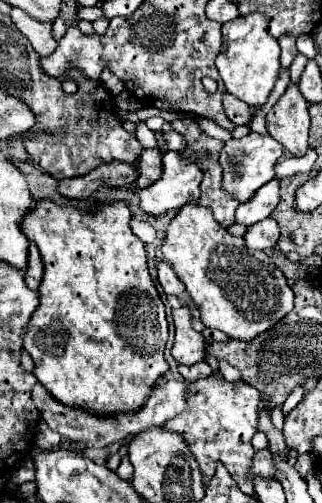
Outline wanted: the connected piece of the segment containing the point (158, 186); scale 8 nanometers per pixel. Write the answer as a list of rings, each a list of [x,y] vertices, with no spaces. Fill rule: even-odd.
[[[166,151],[164,175],[150,187],[136,189],[140,195],[140,207],[148,215],[162,215],[176,211],[184,203],[196,203],[200,199],[200,183],[204,173],[194,161],[182,159],[178,151]]]

